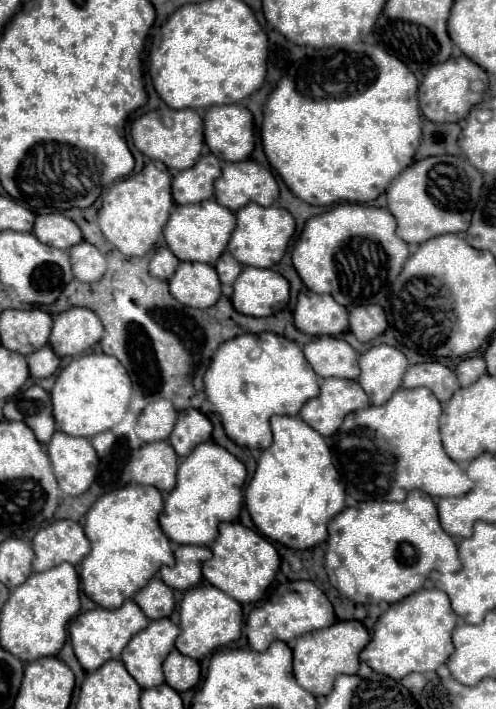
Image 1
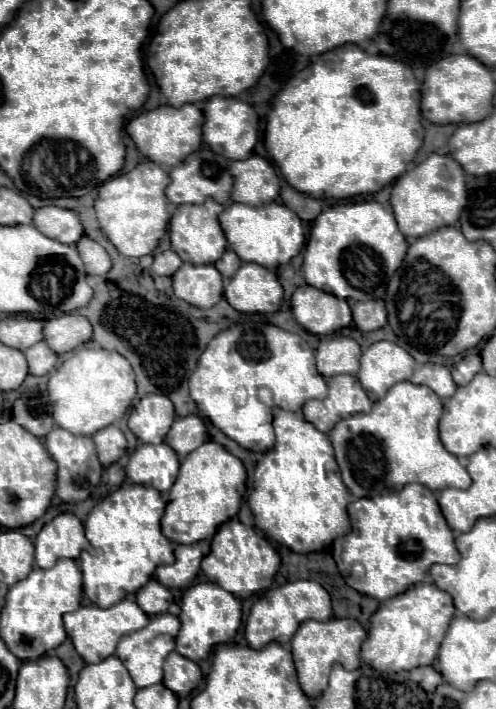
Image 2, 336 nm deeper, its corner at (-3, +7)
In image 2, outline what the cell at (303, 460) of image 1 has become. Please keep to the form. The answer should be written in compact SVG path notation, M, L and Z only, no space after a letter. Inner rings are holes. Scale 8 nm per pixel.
M274 406L274 432L276 444L272 450L264 454L264 460L258 462L254 472L254 490L248 496L250 510L254 514L254 524L274 542L288 546L292 552L308 554L316 550L324 550L332 544L334 538L346 534L350 530L350 520L346 506L350 504L350 492L340 478L338 464L334 460L334 450L328 436L316 430L310 422L302 418L300 412L288 412Z

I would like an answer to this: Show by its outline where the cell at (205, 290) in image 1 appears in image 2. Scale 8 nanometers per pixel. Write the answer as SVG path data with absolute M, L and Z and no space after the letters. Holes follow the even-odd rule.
M182 264L172 282L174 294L196 308L212 308L222 300L224 280L212 264Z

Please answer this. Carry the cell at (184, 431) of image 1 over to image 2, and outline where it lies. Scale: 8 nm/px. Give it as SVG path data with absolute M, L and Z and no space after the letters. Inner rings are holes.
M196 414L178 418L174 422L174 426L170 428L170 434L166 436L166 442L182 458L186 454L190 454L198 446L202 446L202 442L206 442L206 426L204 426L202 418L196 416Z

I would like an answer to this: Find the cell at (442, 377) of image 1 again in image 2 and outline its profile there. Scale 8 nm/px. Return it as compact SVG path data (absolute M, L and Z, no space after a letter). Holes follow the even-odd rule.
M426 362L418 366L410 378L412 384L424 384L430 386L440 398L450 398L450 394L456 392L456 384L452 380L452 374L446 366L442 364L432 364Z

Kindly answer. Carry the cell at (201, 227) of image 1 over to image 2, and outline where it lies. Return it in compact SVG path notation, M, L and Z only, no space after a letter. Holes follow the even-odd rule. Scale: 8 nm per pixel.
M206 200L204 204L182 204L174 210L170 220L170 240L172 250L184 260L194 264L214 264L226 250L226 236L222 234L218 214L222 214L224 206Z

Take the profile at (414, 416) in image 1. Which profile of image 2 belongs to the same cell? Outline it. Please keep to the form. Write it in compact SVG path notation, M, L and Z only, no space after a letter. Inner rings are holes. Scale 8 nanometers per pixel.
M398 382L394 384L388 394L374 402L372 410L368 414L354 414L350 418L344 418L334 426L334 430L328 432L328 438L334 446L334 456L342 472L342 480L346 488L356 496L364 498L372 490L390 488L398 490L408 482L418 482L428 486L430 490L444 490L444 488L470 488L472 478L466 470L470 456L454 456L450 454L438 436L438 422L442 416L442 402L434 390L428 386L418 386L412 382Z

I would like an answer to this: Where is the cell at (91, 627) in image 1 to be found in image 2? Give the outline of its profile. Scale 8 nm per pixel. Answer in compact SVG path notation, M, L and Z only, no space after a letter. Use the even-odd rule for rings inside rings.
M126 598L110 608L100 608L100 606L92 604L92 606L82 606L76 612L64 614L64 628L66 628L68 636L72 638L76 652L84 658L86 664L102 662L102 658L112 656L118 640L124 634L140 630L142 626L146 626L146 622L148 622L148 616L142 612L142 608L132 598Z

